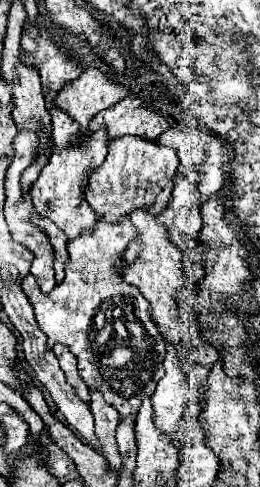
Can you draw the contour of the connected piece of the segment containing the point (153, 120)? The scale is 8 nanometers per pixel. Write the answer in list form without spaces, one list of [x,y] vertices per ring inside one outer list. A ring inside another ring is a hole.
[[[129,94],[111,108],[99,112],[91,120],[89,132],[93,132],[93,128],[103,126],[107,128],[109,138],[123,134],[137,134],[147,140],[157,140],[159,134],[169,128],[169,122],[161,112],[147,108],[137,94]]]

